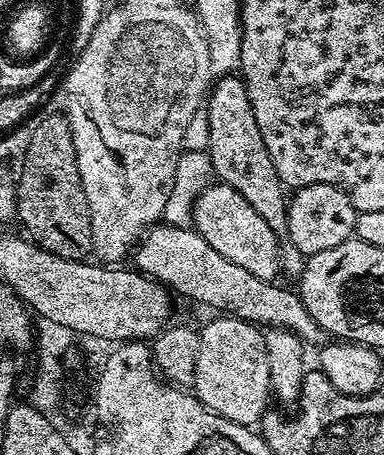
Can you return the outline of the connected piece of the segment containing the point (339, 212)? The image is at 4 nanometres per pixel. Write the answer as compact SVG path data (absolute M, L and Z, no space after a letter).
M317 183L294 190L287 202L288 227L286 240L304 258L317 255L317 251L329 251L329 247L341 247L341 243L355 237L355 224L359 213L353 207L349 195L336 185Z

